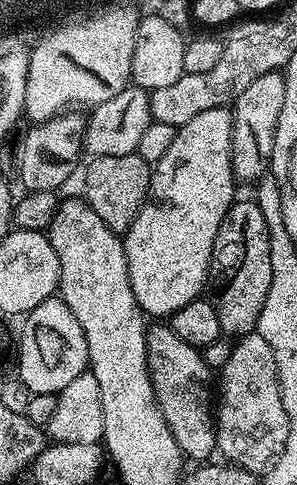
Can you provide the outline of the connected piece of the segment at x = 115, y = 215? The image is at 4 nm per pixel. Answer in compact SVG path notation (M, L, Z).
M137 153L121 157L94 156L87 167L87 176L83 179L85 202L116 233L126 233L133 225L137 213L147 200L147 190L151 184L152 164L147 163Z

